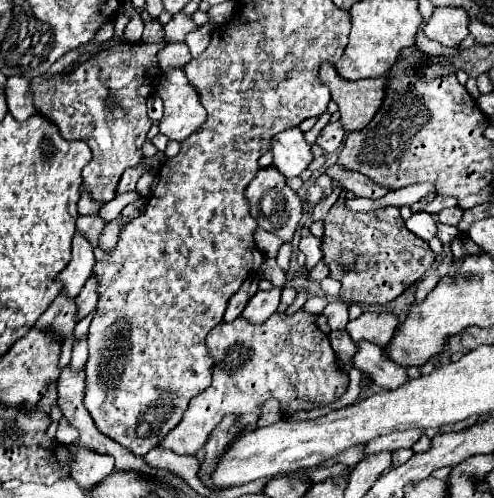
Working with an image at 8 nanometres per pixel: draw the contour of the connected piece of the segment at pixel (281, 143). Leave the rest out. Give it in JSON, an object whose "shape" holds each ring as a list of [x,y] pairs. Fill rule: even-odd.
{"shape":[[[299,127],[287,129],[273,137],[273,167],[277,167],[285,177],[299,177],[313,161],[311,145],[305,141]]]}

